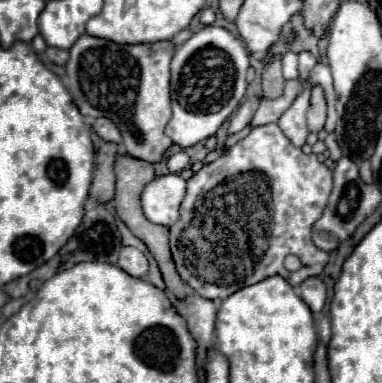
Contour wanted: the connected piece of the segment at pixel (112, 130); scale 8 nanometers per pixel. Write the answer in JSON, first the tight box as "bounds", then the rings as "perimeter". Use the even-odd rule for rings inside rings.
{"bounds":[93,117,123,145],"perimeter":[[[99,117],[99,119],[95,119],[95,123],[93,123],[93,131],[95,131],[101,139],[105,139],[105,141],[111,141],[111,143],[117,143],[117,145],[123,143],[117,125],[113,125],[113,121],[109,121],[107,117]]]}

